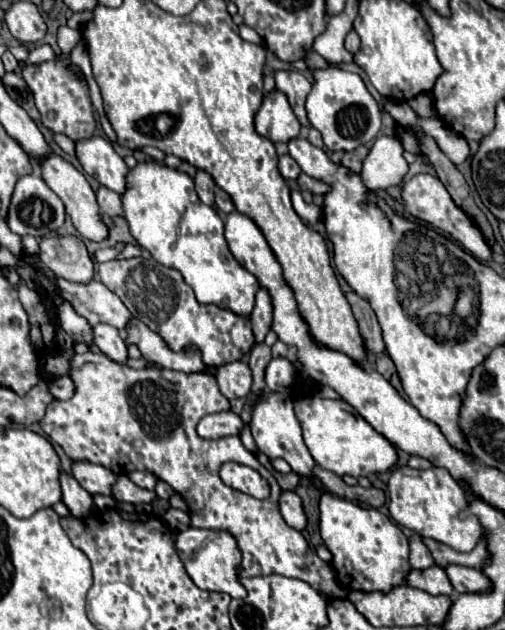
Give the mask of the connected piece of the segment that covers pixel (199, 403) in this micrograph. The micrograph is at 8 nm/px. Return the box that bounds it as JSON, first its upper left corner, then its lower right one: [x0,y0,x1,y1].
[40,353,348,599]

